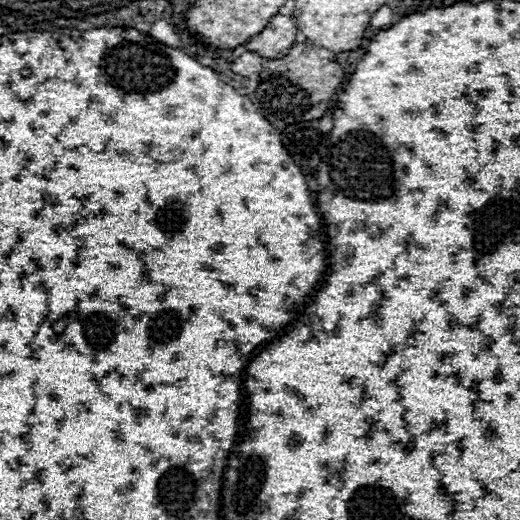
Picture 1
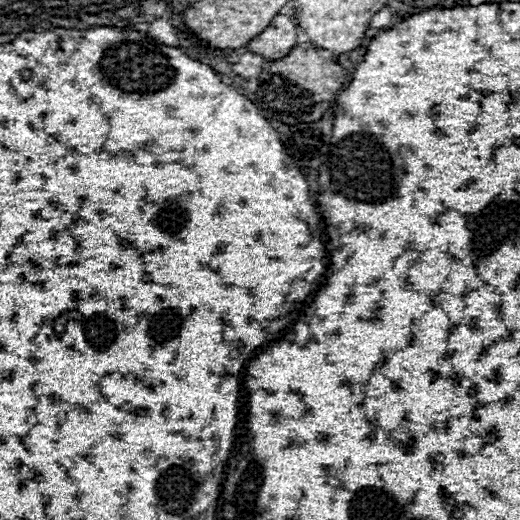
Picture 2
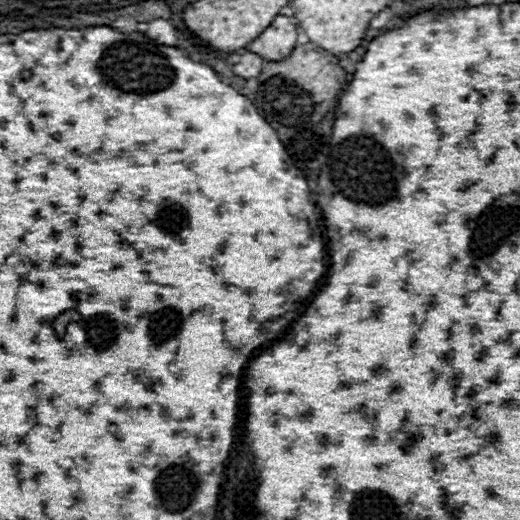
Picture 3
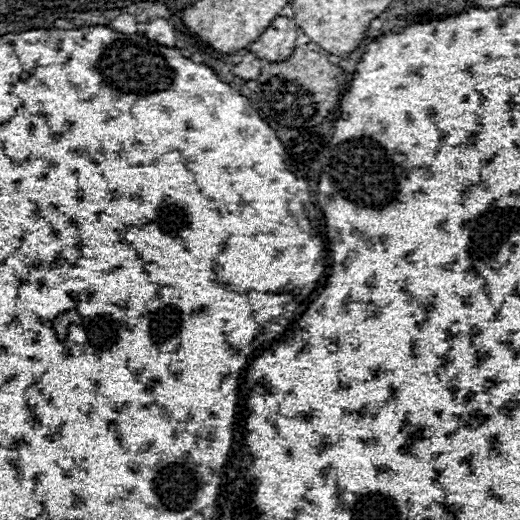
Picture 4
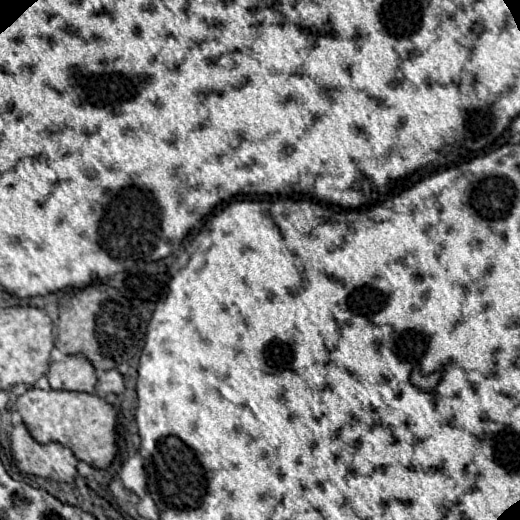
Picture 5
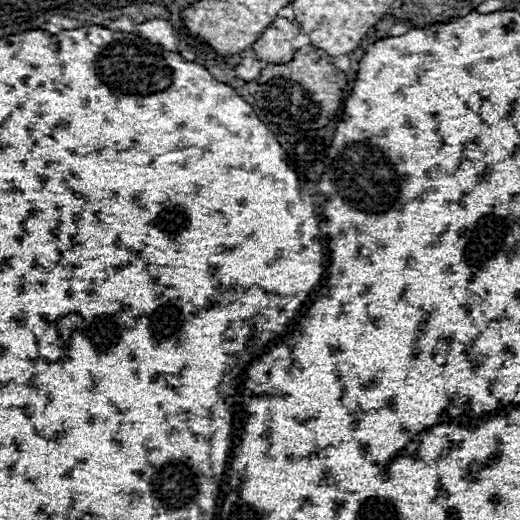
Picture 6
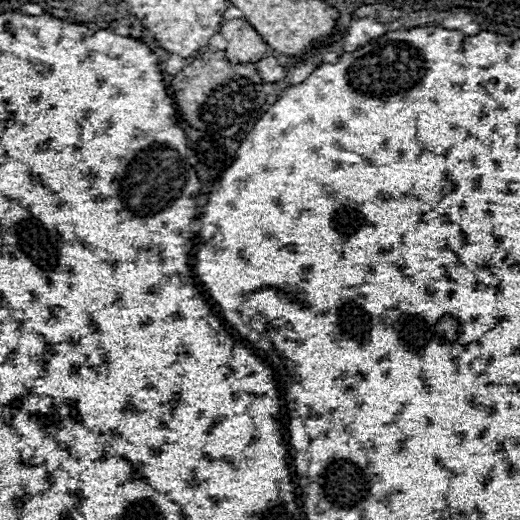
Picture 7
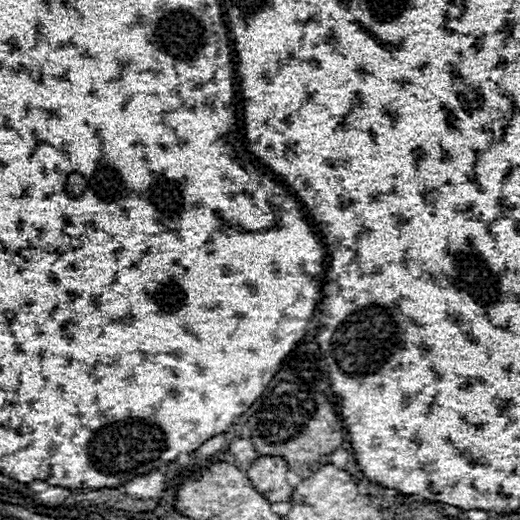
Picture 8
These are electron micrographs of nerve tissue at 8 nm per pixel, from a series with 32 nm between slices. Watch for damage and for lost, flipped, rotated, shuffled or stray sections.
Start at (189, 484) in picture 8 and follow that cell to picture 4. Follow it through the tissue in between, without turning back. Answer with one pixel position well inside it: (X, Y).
(229, 23)

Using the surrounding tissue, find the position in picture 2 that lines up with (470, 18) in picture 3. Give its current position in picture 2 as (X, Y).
(470, 18)

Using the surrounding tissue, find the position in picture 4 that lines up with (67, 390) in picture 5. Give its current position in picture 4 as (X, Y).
(267, 28)

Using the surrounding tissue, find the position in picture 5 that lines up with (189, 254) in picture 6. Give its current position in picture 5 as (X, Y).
(297, 321)

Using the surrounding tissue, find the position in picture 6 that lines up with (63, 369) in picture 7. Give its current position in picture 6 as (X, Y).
(456, 369)

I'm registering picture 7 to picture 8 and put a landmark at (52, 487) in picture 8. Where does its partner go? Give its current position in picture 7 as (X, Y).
(460, 27)

